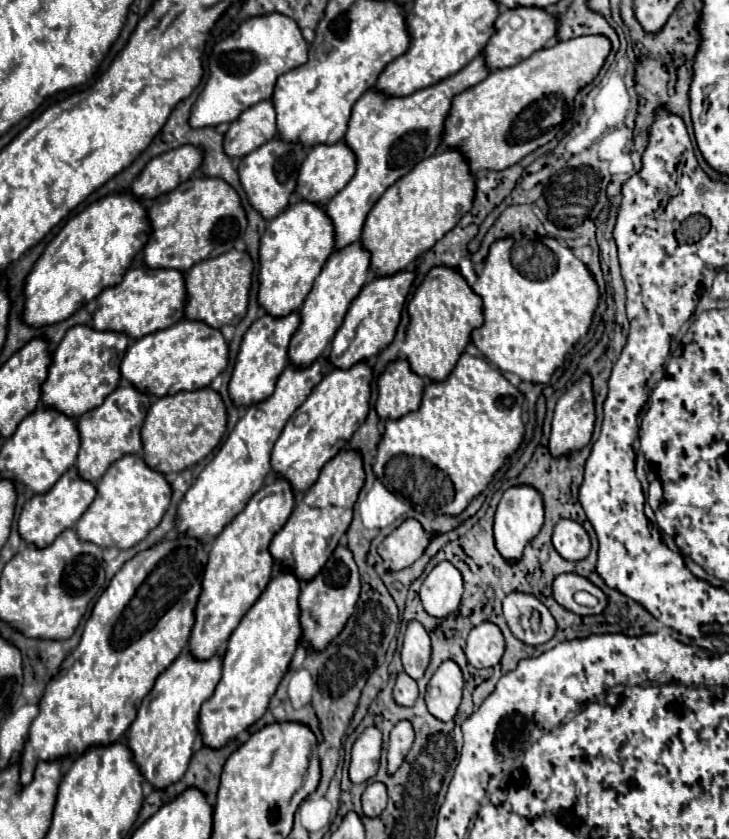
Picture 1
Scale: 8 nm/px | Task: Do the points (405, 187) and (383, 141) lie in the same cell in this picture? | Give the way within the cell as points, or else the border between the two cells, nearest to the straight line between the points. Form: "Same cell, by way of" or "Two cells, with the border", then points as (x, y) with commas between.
Two cells, with the border (360, 240), (368, 214), (376, 205), (376, 202), (379, 202), (382, 194), (394, 182), (408, 174), (418, 162), (433, 156), (442, 148)

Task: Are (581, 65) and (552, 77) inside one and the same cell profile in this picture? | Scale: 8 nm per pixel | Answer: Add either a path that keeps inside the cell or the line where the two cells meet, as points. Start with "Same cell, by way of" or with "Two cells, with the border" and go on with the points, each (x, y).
Same cell, by way of (567, 63)

